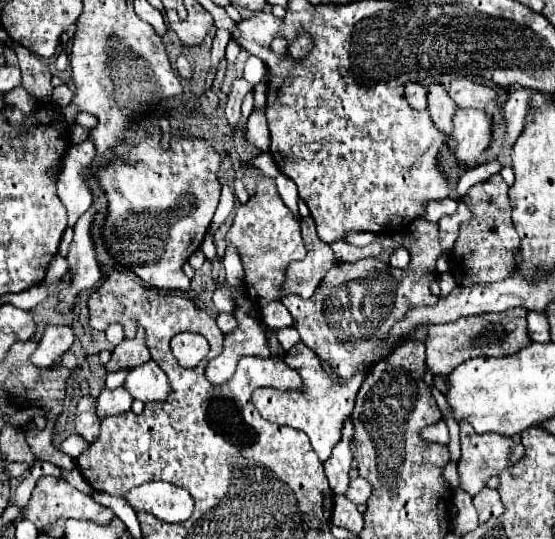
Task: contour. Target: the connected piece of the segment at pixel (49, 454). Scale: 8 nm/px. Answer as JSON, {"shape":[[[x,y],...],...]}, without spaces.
{"shape":[[[47,418],[44,430],[25,433],[26,442],[37,459],[49,461],[65,470],[72,470],[76,467],[74,459],[52,445],[51,436],[54,430],[55,420]]]}

